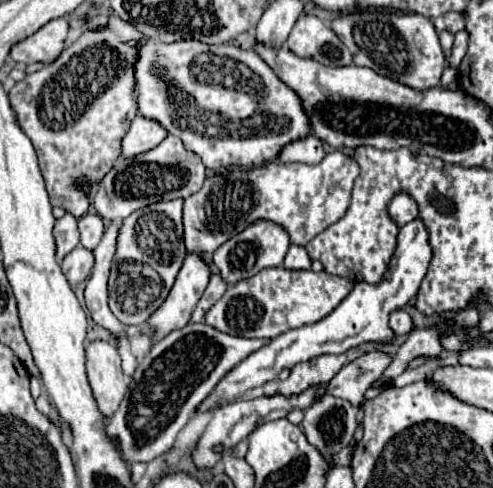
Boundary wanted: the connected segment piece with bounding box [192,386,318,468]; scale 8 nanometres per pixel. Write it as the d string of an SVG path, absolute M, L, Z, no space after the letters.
M318 386L314 388L308 388L306 392L302 392L300 396L292 396L292 398L284 398L284 396L274 396L274 398L256 398L256 400L250 400L250 402L232 402L232 404L226 404L224 408L218 408L212 422L208 424L208 428L204 430L192 458L196 462L198 468L214 468L220 460L220 454L214 452L212 448L216 444L222 444L224 448L234 448L240 440L244 440L258 422L270 422L270 420L278 420L278 418L286 418L286 414L294 408L308 408L314 400L314 392L316 392Z

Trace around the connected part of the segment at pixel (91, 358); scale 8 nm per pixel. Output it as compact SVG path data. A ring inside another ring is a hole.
M100 340L90 342L86 348L86 372L88 372L88 382L94 392L98 410L102 412L104 418L110 418L120 406L120 402L124 400L124 392L128 392L128 380L124 378L124 372L120 368L120 354L108 342L100 342Z

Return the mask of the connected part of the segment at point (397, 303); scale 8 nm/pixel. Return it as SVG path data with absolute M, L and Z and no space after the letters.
M416 218L400 228L398 234L398 248L390 260L388 272L384 274L382 282L376 286L370 286L366 282L354 284L354 290L340 302L340 306L322 318L316 324L302 326L288 330L274 340L270 340L264 348L252 352L246 360L242 360L236 368L232 368L226 378L216 386L216 390L200 404L200 410L212 408L222 398L236 398L238 394L246 392L248 388L256 388L266 384L268 380L276 380L278 372L282 368L292 368L300 362L306 362L310 358L322 356L322 354L344 354L354 346L360 346L362 342L378 342L378 344L390 344L396 334L388 326L388 318L394 312L394 308L402 308L410 298L418 294L420 282L428 270L432 258L432 248L428 244L428 232L424 224Z

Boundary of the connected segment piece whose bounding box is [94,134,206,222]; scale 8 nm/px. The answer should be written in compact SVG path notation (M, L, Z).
M168 134L150 152L144 152L134 158L118 158L112 170L98 184L94 196L94 208L102 218L110 222L120 222L148 204L174 198L188 198L190 194L198 192L206 178L204 170L206 168L202 160L194 152L188 152L178 136Z

